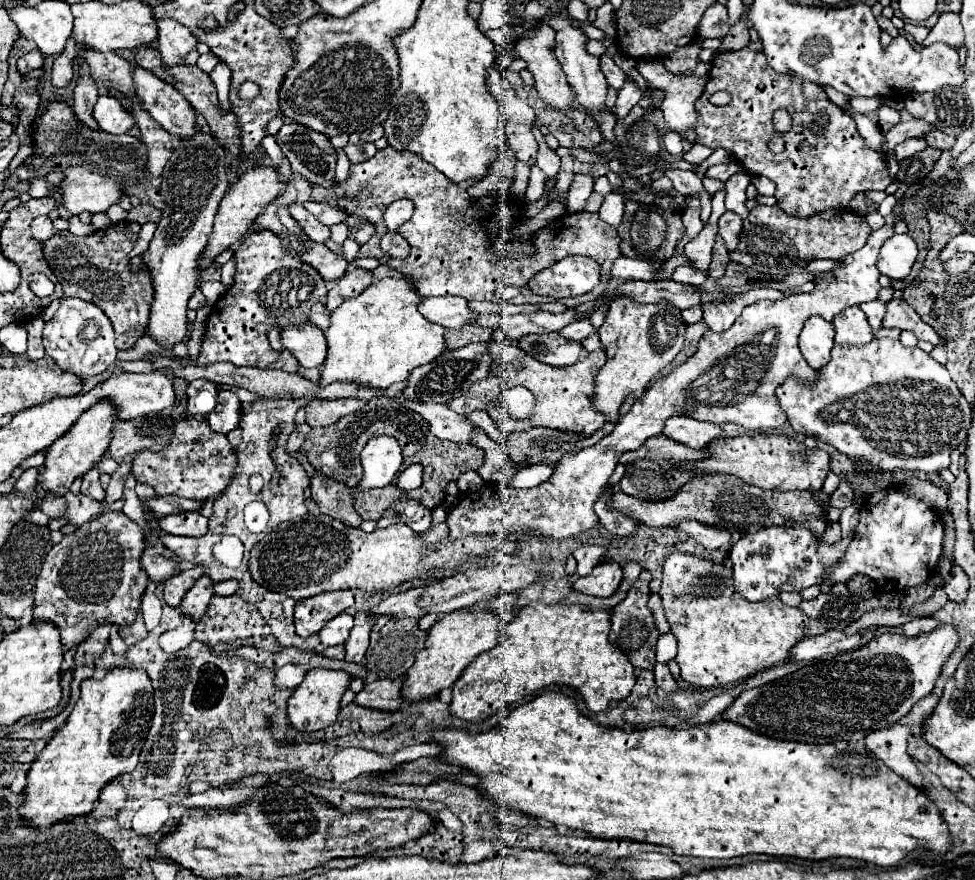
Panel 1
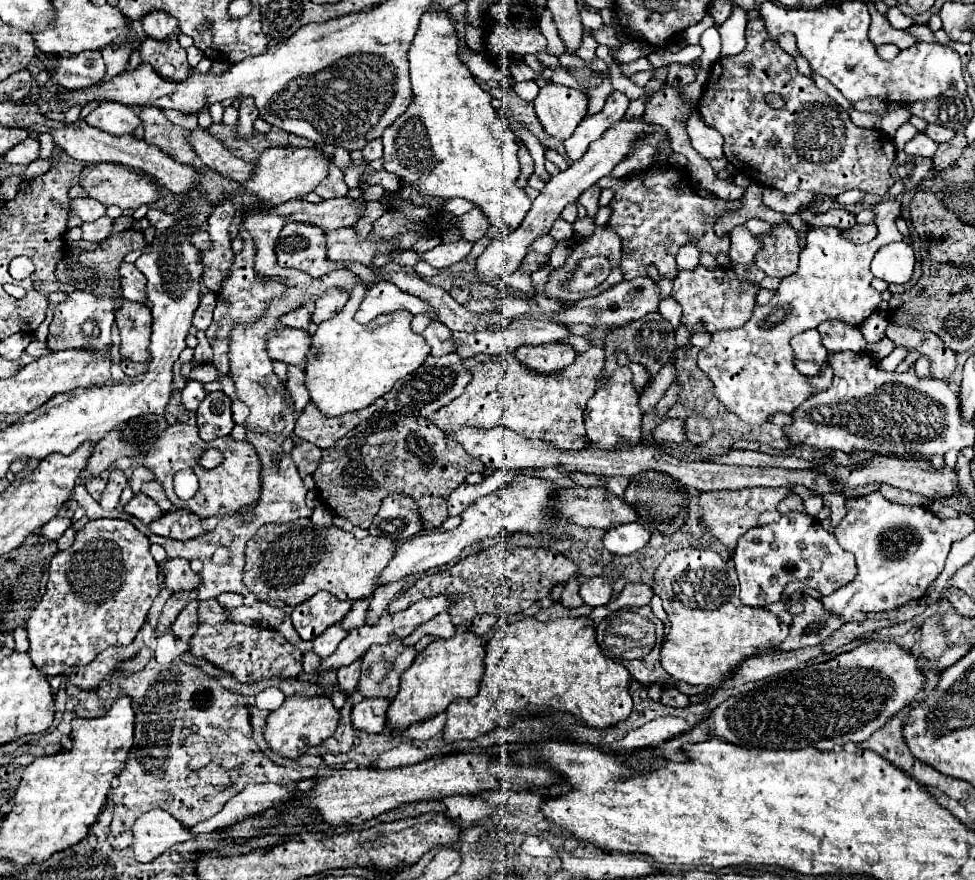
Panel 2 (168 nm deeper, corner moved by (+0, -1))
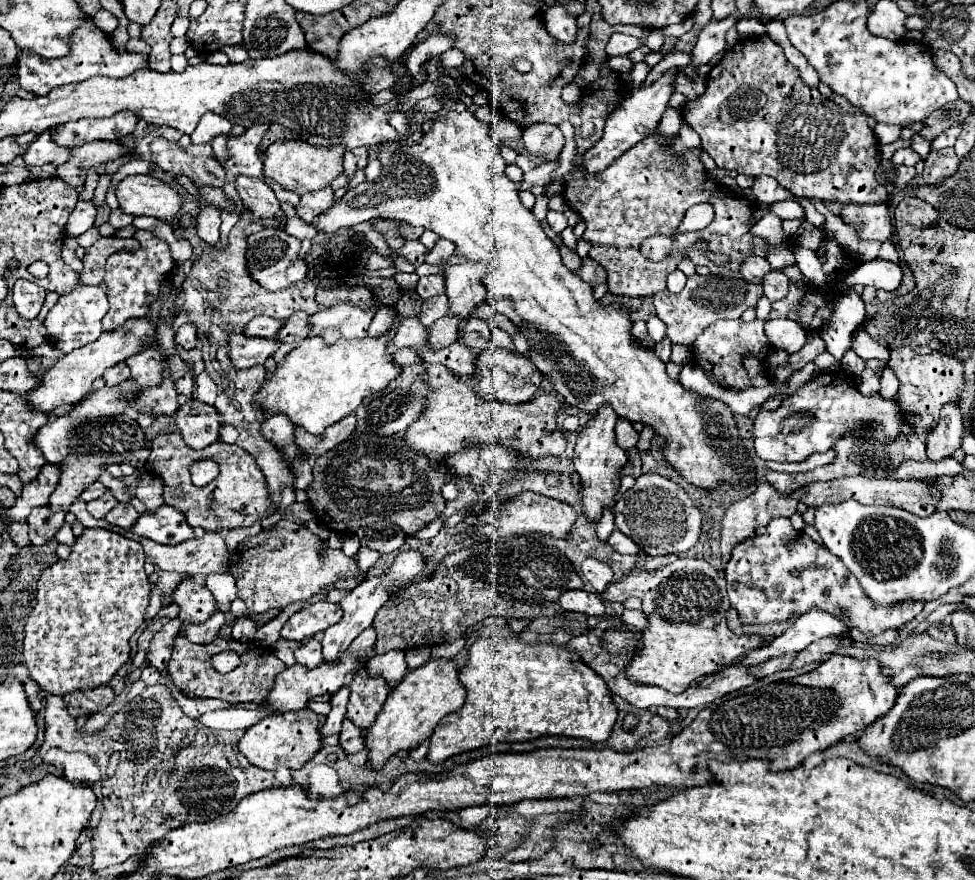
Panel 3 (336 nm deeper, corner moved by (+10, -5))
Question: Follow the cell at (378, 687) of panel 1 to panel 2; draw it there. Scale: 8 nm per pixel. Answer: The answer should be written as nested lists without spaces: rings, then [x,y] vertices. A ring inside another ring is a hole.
[[[362,699],[352,709],[354,729],[368,731],[368,733],[382,733],[386,727],[388,705],[390,705],[388,699]]]

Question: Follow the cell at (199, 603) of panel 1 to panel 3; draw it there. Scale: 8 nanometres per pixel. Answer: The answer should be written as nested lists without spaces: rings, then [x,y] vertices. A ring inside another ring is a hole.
[[[176,617],[172,619],[170,623],[166,623],[154,637],[152,637],[152,643],[150,643],[150,649],[148,649],[148,663],[154,665],[158,671],[164,671],[166,669],[166,663],[170,661],[170,655],[172,655],[172,647],[174,647],[174,639],[178,635],[182,627],[182,621]]]

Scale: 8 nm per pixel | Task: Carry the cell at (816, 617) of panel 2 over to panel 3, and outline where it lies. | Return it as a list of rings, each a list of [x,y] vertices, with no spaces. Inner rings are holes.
[[[784,653],[784,655],[772,657],[772,659],[768,659],[768,661],[760,663],[760,665],[754,665],[750,669],[750,673],[756,675],[756,677],[766,677],[766,675],[772,675],[776,671],[784,671],[784,669],[788,669],[792,665],[794,657],[796,657],[796,653]]]

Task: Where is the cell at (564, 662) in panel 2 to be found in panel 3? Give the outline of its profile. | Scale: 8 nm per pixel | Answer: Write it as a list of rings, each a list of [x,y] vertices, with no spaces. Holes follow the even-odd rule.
[[[488,639],[472,643],[468,663],[460,671],[468,695],[464,705],[448,713],[430,737],[428,759],[440,763],[450,755],[500,741],[530,741],[540,735],[606,741],[618,711],[606,681],[594,675],[578,653],[556,643],[528,645],[522,639]]]

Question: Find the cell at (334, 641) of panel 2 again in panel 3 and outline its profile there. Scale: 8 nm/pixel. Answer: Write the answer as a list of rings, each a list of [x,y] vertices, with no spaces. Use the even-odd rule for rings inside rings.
[[[318,637],[308,639],[298,651],[296,651],[296,661],[306,665],[306,667],[316,667],[318,663],[322,663],[322,643],[318,641]]]

